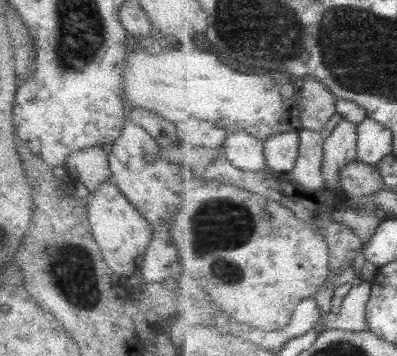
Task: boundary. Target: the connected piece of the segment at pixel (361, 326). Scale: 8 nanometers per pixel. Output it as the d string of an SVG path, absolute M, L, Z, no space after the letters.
M372 282L353 283L349 294L343 300L341 313L326 315L322 323L324 331L337 327L356 332L368 331L366 312L371 298L371 288Z

